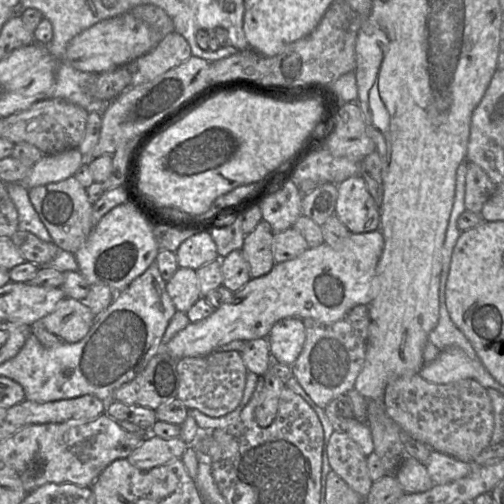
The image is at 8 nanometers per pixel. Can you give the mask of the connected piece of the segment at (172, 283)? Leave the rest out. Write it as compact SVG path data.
M179 267L166 282L166 290L177 311L186 313L201 297L196 270Z

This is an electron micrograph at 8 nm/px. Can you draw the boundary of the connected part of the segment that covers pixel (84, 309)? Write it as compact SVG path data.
M65 297L39 322L63 342L75 343L89 332L94 316L91 309L82 301Z

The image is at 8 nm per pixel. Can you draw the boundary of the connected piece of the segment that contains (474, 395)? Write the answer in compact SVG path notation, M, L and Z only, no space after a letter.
M419 374L392 378L385 387L383 403L388 416L413 439L431 450L473 463L491 443L494 428L493 407L487 389L476 379L447 384L429 382Z

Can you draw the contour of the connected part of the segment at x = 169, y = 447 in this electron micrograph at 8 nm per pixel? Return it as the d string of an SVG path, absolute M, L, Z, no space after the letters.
M149 434L127 459L132 466L148 471L172 460L180 459L187 447L180 437L163 439Z

